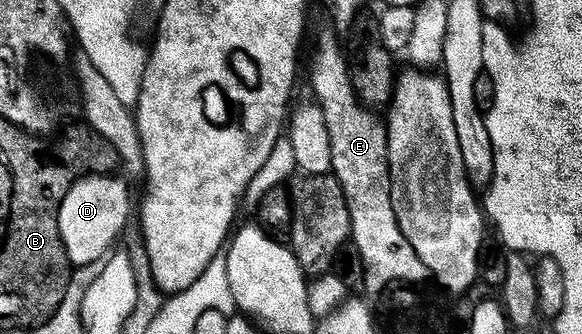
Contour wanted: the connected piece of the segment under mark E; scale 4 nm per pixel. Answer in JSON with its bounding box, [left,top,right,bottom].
[312,32,429,295]

